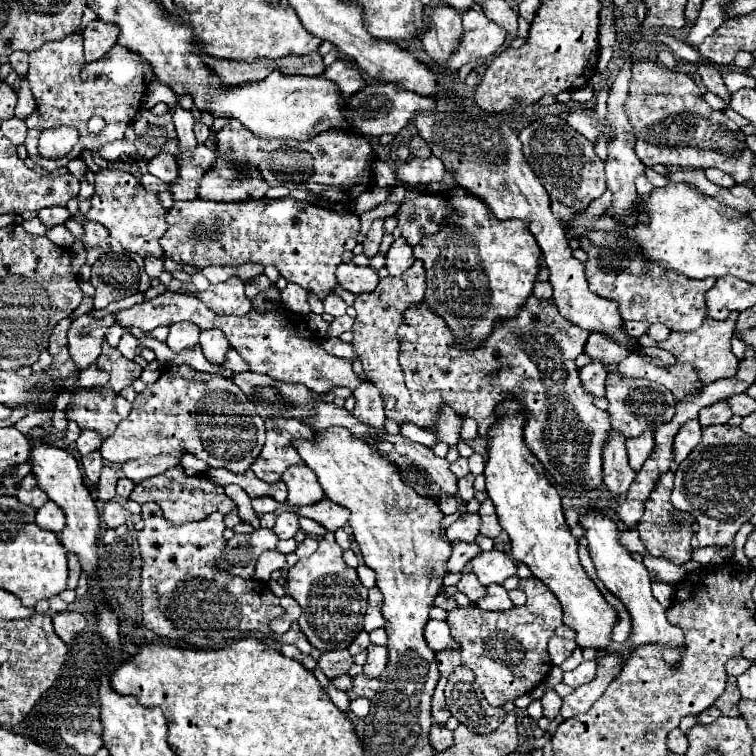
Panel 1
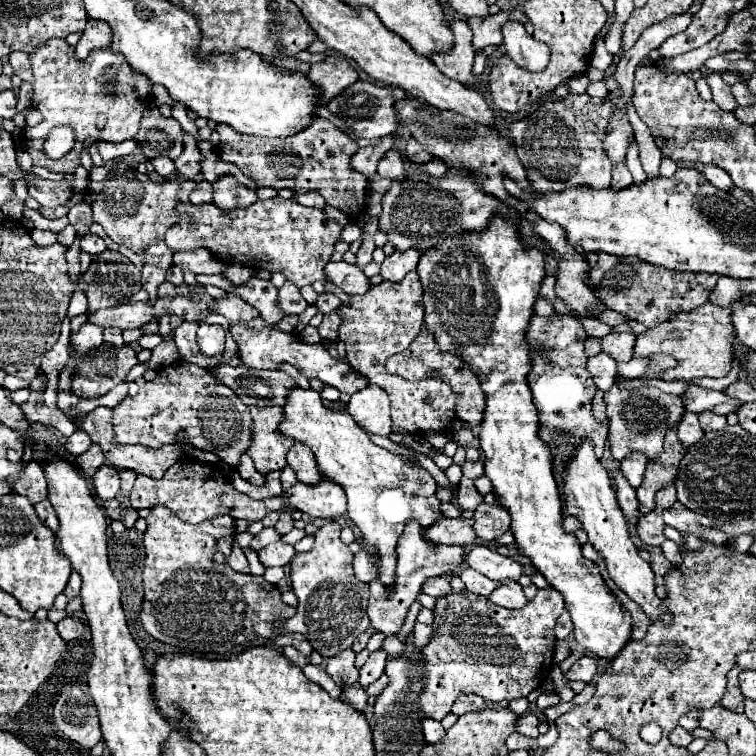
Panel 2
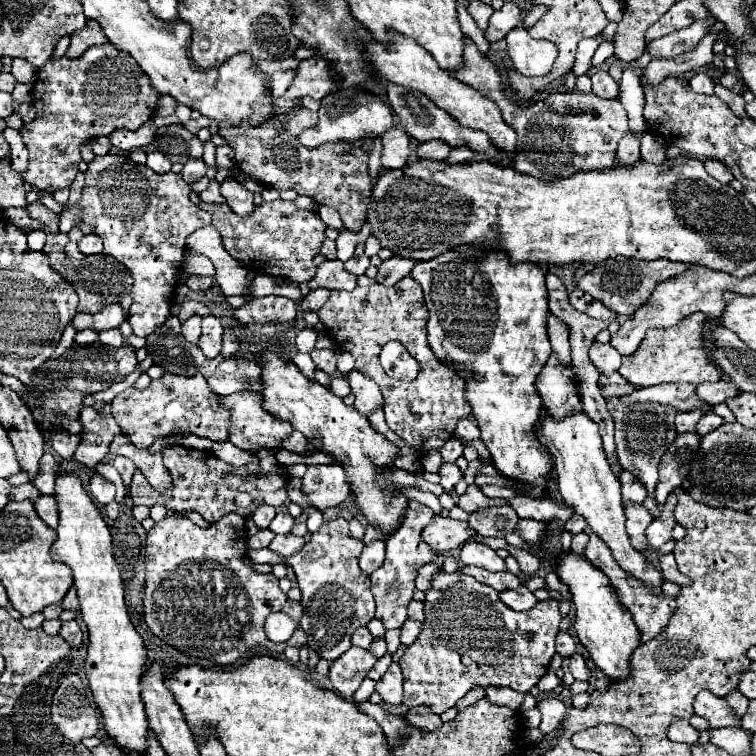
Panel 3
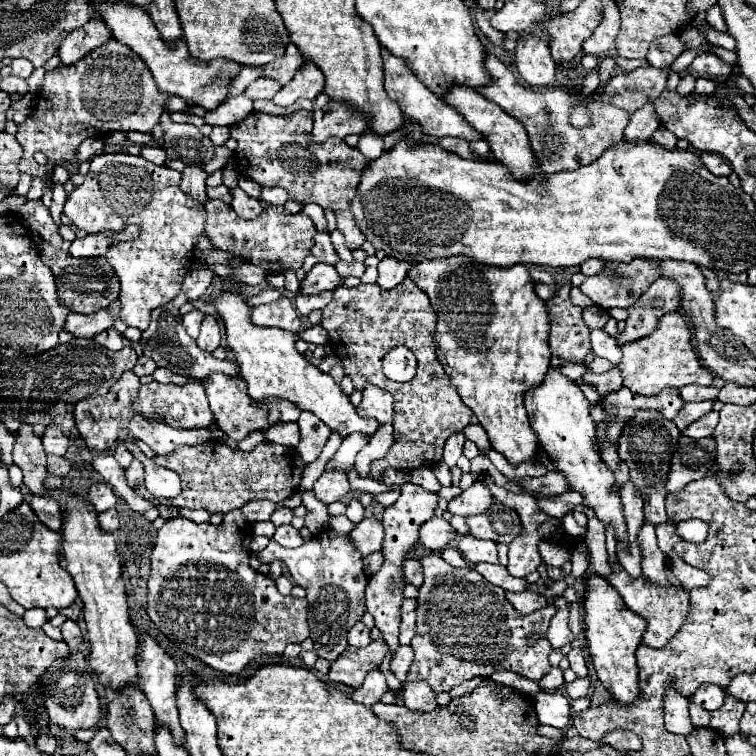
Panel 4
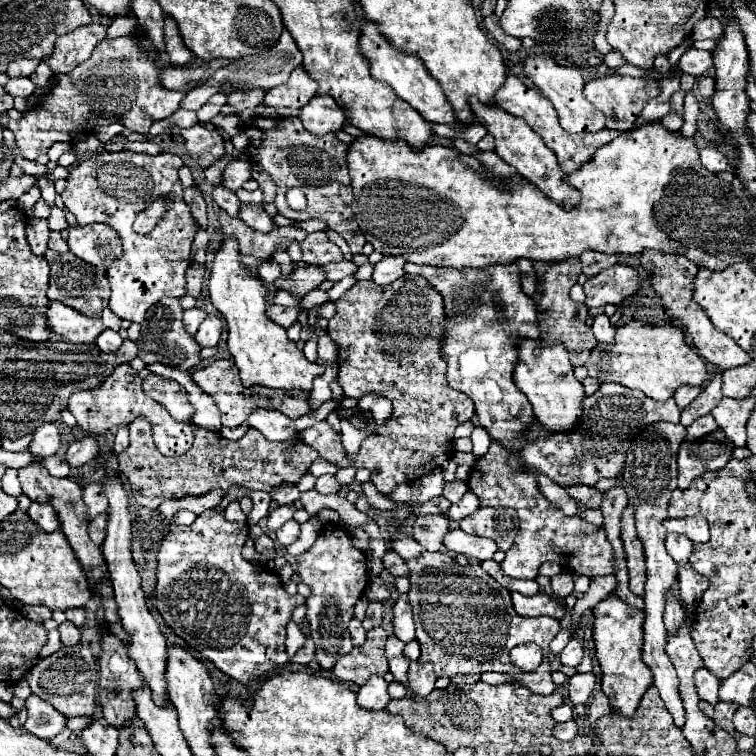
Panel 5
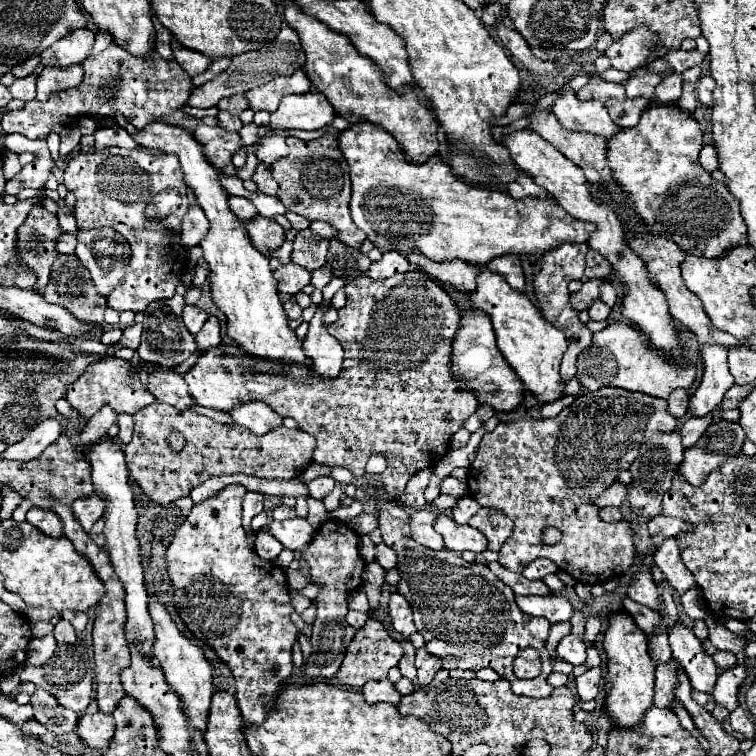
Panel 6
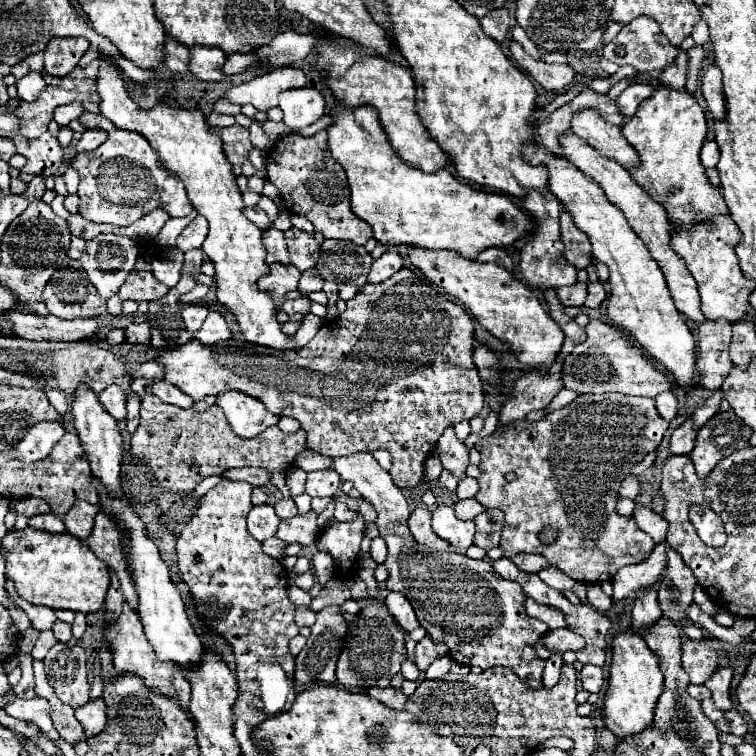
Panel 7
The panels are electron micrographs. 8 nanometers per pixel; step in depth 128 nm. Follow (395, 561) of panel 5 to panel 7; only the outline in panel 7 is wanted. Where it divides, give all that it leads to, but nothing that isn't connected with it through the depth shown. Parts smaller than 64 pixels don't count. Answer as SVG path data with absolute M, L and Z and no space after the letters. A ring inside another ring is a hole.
M374 538L372 540L372 548L370 548L370 556L374 558L374 562L384 564L386 554L388 554L388 550L386 550L386 544L382 542L382 538Z

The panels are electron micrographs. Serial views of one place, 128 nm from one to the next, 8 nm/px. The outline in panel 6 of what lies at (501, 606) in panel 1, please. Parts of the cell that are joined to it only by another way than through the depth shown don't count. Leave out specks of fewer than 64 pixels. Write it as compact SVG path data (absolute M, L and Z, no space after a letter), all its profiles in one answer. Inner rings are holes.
M548 594L548 596L516 596L514 598L518 608L528 616L542 616L550 624L564 622L572 618L572 604L562 594Z

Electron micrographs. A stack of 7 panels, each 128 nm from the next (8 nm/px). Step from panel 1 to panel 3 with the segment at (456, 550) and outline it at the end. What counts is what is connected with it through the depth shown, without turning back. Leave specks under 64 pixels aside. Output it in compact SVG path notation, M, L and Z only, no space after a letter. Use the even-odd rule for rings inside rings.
M410 502L408 504L408 512L404 518L404 524L392 532L386 540L386 560L384 564L374 570L370 574L372 580L372 594L374 594L374 602L376 602L376 618L384 624L387 630L402 628L404 620L406 620L406 608L412 600L414 594L414 580L418 576L418 568L422 568L428 562L434 562L434 558L438 556L432 548L428 548L426 542L422 542L420 532L422 528L428 524L428 520L432 520L432 510L418 504L418 502Z

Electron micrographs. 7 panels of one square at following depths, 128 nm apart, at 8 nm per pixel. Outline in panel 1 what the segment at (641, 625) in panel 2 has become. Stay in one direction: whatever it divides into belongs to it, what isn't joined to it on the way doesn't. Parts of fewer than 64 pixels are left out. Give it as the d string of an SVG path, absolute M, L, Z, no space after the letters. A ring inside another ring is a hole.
M598 588L598 590L602 592L602 596L608 600L608 604L610 604L610 606L616 610L616 614L618 614L618 622L616 622L616 626L614 626L614 630L612 630L612 640L624 644L624 642L628 640L628 636L630 636L630 628L632 628L630 614L626 612L624 604L622 604L612 592L608 592L608 590L604 590L604 588Z

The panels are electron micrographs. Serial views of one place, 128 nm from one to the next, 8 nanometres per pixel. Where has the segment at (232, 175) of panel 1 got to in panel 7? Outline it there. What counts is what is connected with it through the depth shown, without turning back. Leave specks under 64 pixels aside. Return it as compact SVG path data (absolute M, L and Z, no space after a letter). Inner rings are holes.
M268 228L262 232L262 240L264 240L264 248L268 254L274 254L278 262L282 264L290 264L288 260L288 250L286 250L286 242L284 242L284 234L276 228Z

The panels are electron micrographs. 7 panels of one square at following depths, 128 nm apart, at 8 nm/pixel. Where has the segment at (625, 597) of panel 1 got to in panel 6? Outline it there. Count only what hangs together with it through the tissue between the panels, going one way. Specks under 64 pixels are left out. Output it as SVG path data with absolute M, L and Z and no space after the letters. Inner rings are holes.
M484 268L476 280L478 288L470 294L470 304L472 308L482 310L492 318L498 348L516 372L516 376L524 382L526 390L540 404L550 404L564 398L566 384L560 378L560 360L568 348L564 332L552 328L552 324L542 318L540 310L526 298L526 294L520 294L510 288L500 274Z

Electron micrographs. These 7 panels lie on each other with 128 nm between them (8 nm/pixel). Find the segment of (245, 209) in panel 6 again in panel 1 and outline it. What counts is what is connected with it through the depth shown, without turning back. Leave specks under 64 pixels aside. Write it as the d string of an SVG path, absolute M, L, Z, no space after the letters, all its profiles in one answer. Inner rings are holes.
M178 178L178 180L170 182L170 192L172 192L174 200L194 200L194 198L198 198L196 188L198 188L196 180Z

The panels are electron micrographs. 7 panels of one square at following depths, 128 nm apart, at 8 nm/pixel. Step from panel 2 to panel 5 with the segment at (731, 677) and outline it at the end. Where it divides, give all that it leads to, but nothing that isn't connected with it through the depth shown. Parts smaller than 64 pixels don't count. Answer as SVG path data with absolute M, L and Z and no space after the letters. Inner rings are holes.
M718 702L718 704L714 706L714 718L712 718L712 720L714 720L722 730L730 732L731 735L736 732L734 724L732 724L732 716L734 716L736 708L738 708L738 706L728 704L728 702Z

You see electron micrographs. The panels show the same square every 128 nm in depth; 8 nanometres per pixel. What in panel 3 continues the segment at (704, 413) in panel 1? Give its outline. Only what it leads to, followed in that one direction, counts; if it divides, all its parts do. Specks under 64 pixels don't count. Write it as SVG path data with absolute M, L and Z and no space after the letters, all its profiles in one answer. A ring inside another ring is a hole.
M706 412L706 414L700 418L700 422L698 422L698 434L700 434L700 436L706 436L708 432L716 430L720 424L724 424L724 418L720 418L720 416L714 414L714 412Z

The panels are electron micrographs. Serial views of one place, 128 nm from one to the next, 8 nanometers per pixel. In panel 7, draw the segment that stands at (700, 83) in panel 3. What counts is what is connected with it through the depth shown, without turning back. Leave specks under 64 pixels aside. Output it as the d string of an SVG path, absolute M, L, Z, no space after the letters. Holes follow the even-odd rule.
M712 64L702 76L702 96L708 104L708 110L714 114L716 120L724 118L724 94L722 94L722 72L716 64Z

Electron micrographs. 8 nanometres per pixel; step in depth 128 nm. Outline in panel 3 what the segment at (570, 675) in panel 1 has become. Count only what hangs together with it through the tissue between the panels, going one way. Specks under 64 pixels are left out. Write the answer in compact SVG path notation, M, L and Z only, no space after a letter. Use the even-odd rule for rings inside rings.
M574 654L574 656L570 658L570 672L572 672L572 676L574 676L576 680L588 680L588 678L590 678L590 670L588 670L588 666L586 666L584 656Z

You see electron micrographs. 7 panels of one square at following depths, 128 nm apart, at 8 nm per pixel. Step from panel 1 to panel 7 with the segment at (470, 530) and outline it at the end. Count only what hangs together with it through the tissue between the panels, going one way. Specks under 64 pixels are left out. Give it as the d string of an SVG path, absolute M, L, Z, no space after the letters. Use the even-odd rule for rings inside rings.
M418 506L412 514L410 514L410 520L408 520L408 528L414 536L414 540L418 544L424 544L428 548L434 548L434 550L448 550L450 544L446 540L442 540L440 536L434 534L432 526L430 526L430 516L432 512L426 508L426 506Z

